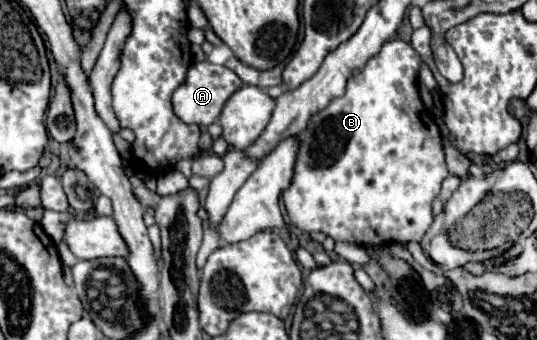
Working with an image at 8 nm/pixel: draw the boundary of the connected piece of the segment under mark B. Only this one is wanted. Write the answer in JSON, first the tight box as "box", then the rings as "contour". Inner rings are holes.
{"box":[282,39,448,245],"contour":[[[392,39],[388,43],[384,43],[382,51],[372,57],[364,71],[354,75],[348,85],[346,85],[346,93],[342,97],[338,97],[336,101],[332,101],[326,109],[322,109],[320,113],[316,113],[312,117],[312,121],[308,123],[308,127],[298,133],[300,139],[300,153],[298,153],[298,161],[296,161],[296,169],[294,169],[294,179],[292,185],[282,193],[282,201],[286,205],[290,223],[296,225],[300,231],[312,233],[312,231],[322,231],[328,237],[336,239],[336,241],[348,241],[348,243],[356,243],[356,245],[388,245],[388,243],[402,243],[402,241],[420,241],[426,233],[426,229],[432,223],[432,201],[440,191],[440,183],[442,179],[448,177],[448,169],[444,163],[444,151],[442,151],[442,141],[440,141],[440,131],[434,123],[434,119],[426,113],[420,95],[418,95],[418,69],[420,69],[420,55],[412,49],[410,43],[404,43],[400,39]]]}

